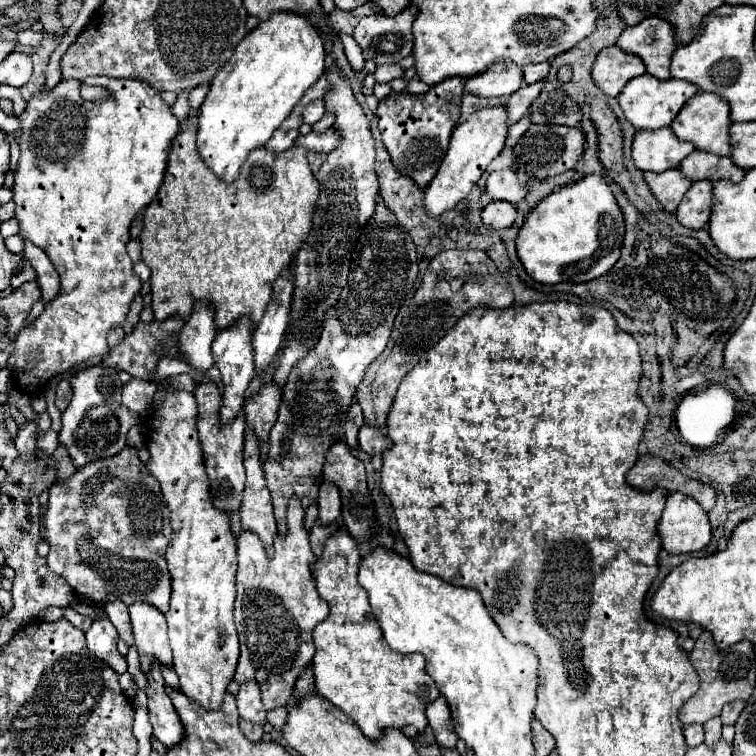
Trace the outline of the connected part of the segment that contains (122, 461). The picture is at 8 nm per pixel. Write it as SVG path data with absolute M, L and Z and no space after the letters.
M127 446L117 456L85 464L73 476L53 484L49 490L49 508L41 526L41 536L51 542L51 552L47 556L49 568L59 576L65 576L77 594L89 596L97 604L105 604L109 596L117 596L125 604L131 604L133 600L153 604L165 614L171 596L171 576L165 564L171 524L167 508L159 502L163 502L159 482L145 470L135 448Z

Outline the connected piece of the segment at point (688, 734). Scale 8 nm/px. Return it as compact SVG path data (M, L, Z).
M687 724L683 732L685 732L685 740L689 748L703 744L703 724Z

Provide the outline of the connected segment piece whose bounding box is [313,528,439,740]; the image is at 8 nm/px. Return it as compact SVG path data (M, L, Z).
M345 528L335 532L325 542L321 558L315 560L317 592L329 604L329 616L323 622L319 622L313 630L313 642L317 648L313 656L315 688L323 698L327 698L337 708L341 708L369 740L377 740L385 728L403 728L405 724L413 724L417 726L419 732L423 732L427 726L425 708L431 700L439 696L437 684L427 676L427 672L423 672L425 660L421 654L399 654L391 650L389 644L383 640L379 622L375 618L365 616L371 612L371 608L365 590L357 582L359 566L361 566L361 552Z

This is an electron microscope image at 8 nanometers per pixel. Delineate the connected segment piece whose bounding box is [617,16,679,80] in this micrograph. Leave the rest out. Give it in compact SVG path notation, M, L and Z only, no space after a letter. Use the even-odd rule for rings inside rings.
M651 16L637 26L629 26L621 34L617 46L621 46L625 52L639 56L647 72L655 78L671 78L671 56L677 50L679 42L675 38L675 30L671 28L671 24L667 24L667 20Z

